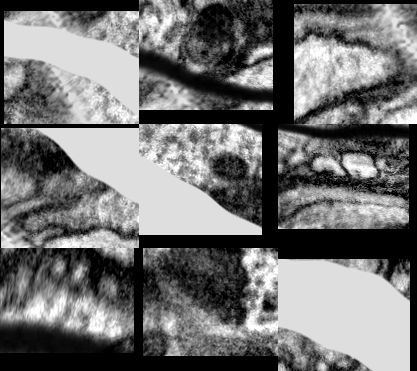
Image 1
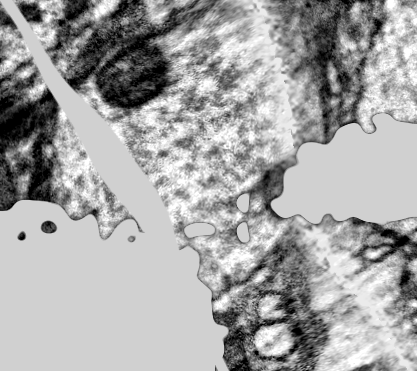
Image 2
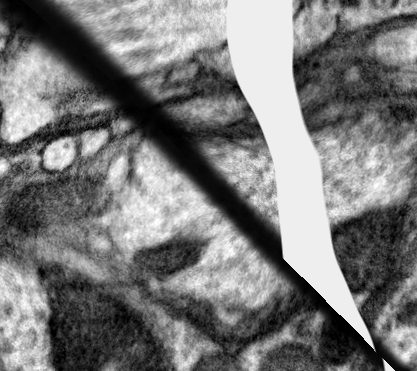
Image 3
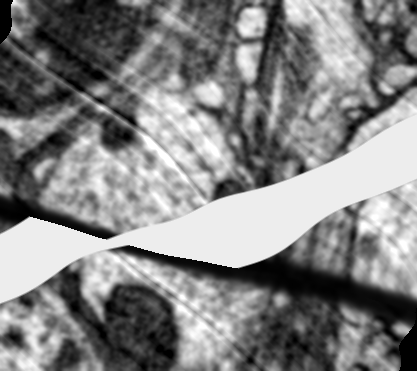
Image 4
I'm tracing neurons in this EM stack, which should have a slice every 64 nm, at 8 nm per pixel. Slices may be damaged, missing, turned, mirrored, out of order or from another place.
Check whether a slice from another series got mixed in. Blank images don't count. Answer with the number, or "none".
none

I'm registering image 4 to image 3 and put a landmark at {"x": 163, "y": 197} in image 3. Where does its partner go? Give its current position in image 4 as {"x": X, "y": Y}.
{"x": 172, "y": 128}

